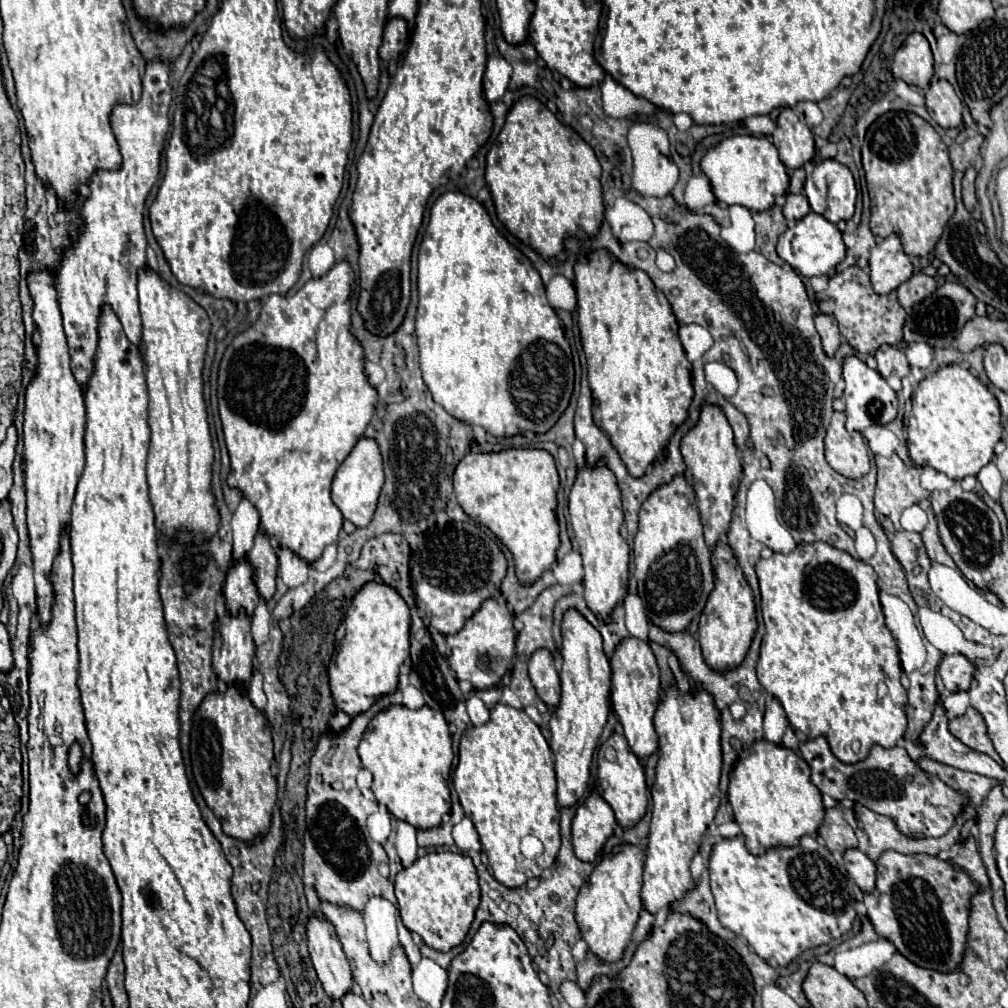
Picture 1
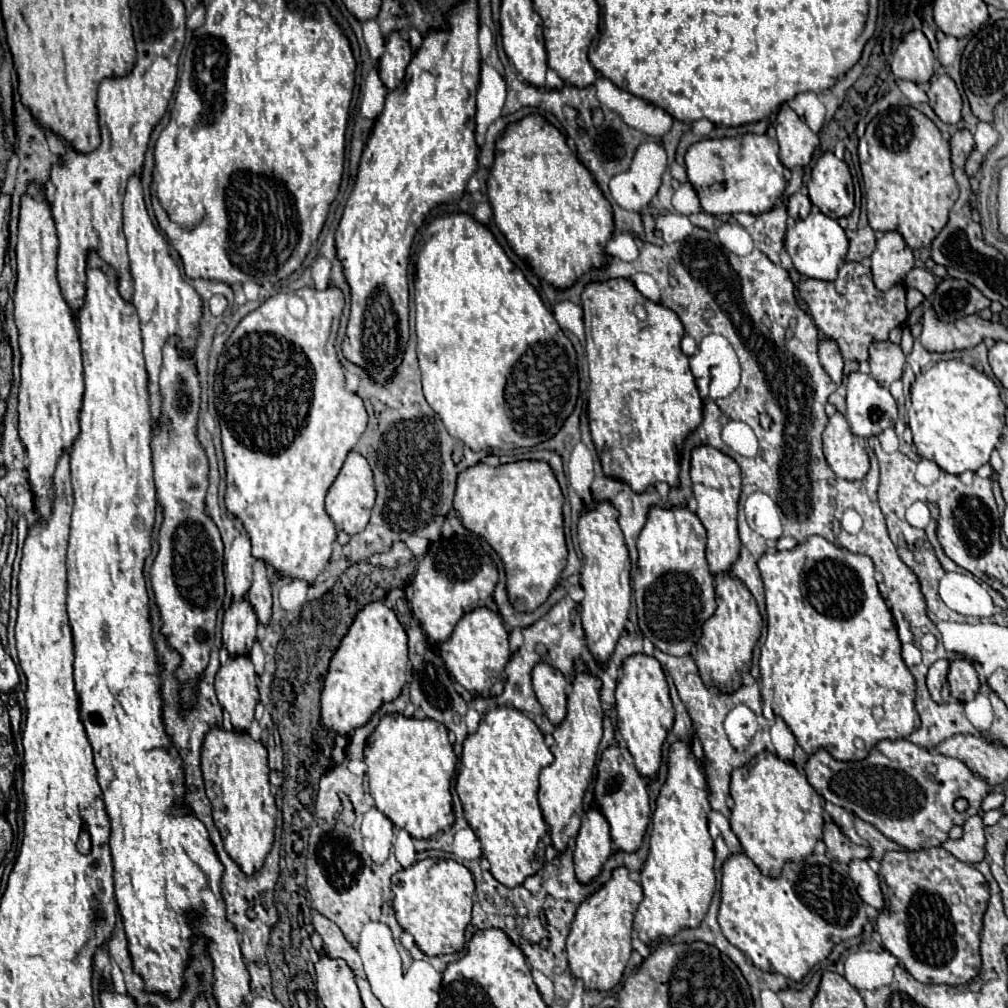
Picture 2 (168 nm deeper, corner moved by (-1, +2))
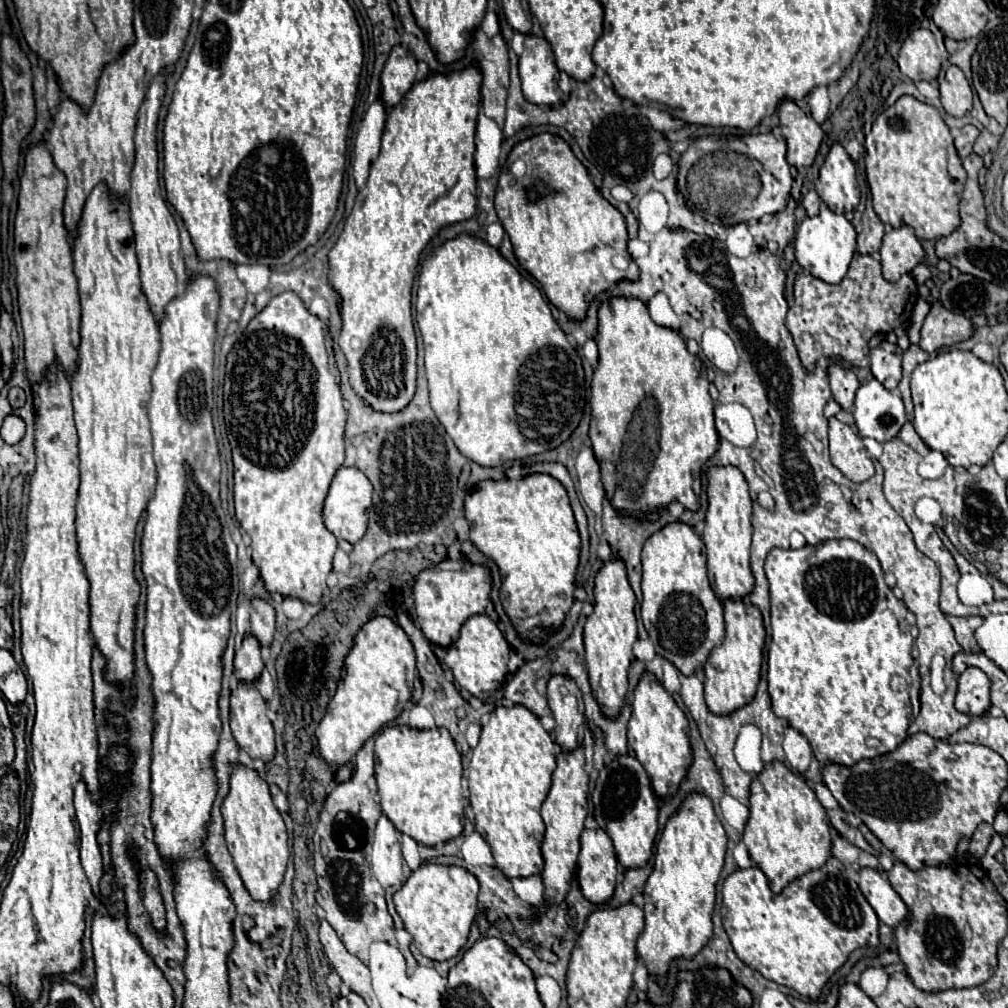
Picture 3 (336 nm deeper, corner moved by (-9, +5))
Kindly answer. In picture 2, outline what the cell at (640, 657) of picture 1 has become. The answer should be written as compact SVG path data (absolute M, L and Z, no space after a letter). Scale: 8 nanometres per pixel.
M635 654L623 662L623 676L617 684L617 728L621 738L631 752L637 772L647 778L655 780L659 766L661 766L661 750L667 734L673 728L673 704L669 698L667 680L663 674L661 664L653 656Z

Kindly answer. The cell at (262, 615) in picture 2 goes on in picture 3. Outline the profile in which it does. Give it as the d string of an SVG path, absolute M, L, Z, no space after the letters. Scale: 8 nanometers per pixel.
M255 597L251 603L251 635L259 639L261 645L271 645L275 633L275 609L267 599Z

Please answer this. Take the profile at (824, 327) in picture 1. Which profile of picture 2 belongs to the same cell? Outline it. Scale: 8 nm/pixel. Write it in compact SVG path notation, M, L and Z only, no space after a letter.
M823 340L819 344L819 362L835 384L843 382L843 358L833 340Z

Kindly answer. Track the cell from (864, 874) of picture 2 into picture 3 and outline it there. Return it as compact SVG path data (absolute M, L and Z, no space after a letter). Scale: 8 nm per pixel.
M863 867L859 875L859 887L875 909L877 917L889 927L897 927L897 923L901 923L901 919L905 919L907 915L907 907L901 897L877 869Z

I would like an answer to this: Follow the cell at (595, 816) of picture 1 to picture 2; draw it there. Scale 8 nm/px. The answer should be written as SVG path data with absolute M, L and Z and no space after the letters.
M587 810L581 818L581 830L577 834L573 858L575 872L581 884L589 884L601 874L603 864L611 856L609 824L599 810Z

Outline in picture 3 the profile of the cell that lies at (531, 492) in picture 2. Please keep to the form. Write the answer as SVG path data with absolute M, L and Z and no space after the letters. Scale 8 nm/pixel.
M531 473L521 479L485 479L465 495L465 517L471 527L471 541L487 557L495 559L503 577L501 603L523 639L545 641L547 633L561 627L573 603L575 573L579 563L579 531L565 487L547 473Z

